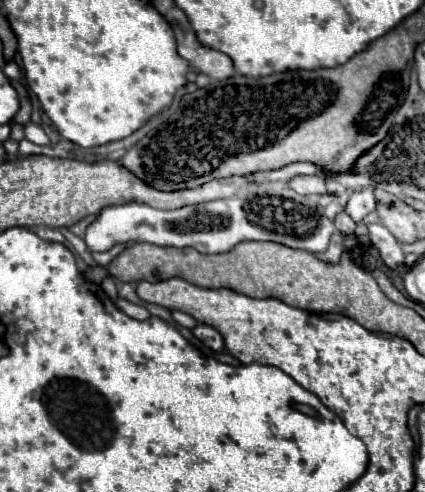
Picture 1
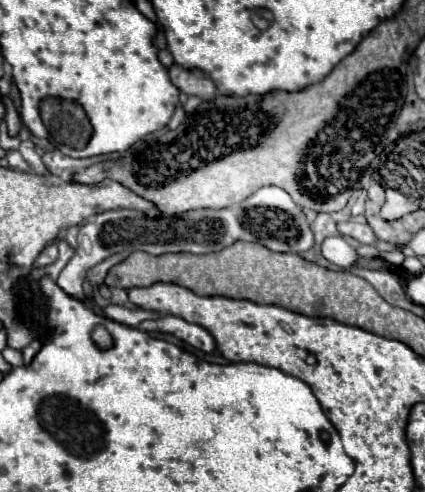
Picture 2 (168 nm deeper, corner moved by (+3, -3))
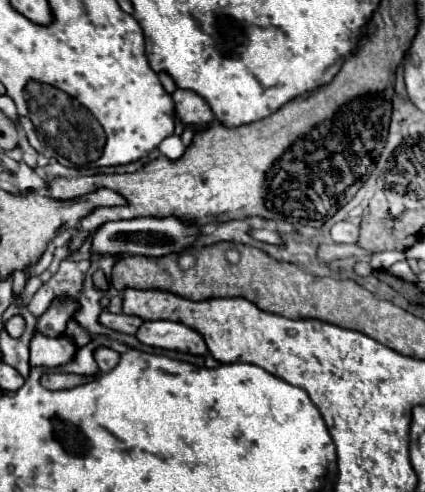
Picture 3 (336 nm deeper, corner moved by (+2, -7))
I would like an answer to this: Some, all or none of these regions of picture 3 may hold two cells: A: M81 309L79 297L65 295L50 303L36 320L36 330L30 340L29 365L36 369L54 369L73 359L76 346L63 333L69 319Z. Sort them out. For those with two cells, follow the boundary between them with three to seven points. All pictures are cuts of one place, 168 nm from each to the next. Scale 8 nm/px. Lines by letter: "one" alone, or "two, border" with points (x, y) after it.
A: two, border (35, 331), (49, 336), (62, 334)

